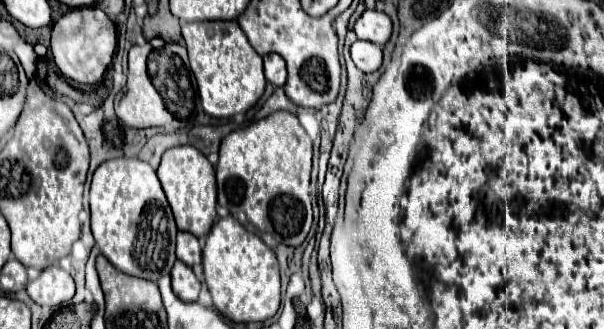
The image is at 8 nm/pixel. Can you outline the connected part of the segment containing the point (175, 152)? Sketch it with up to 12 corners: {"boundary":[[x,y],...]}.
{"boundary":[[195,146],[157,176],[177,228],[203,246],[217,218],[215,168]]}

